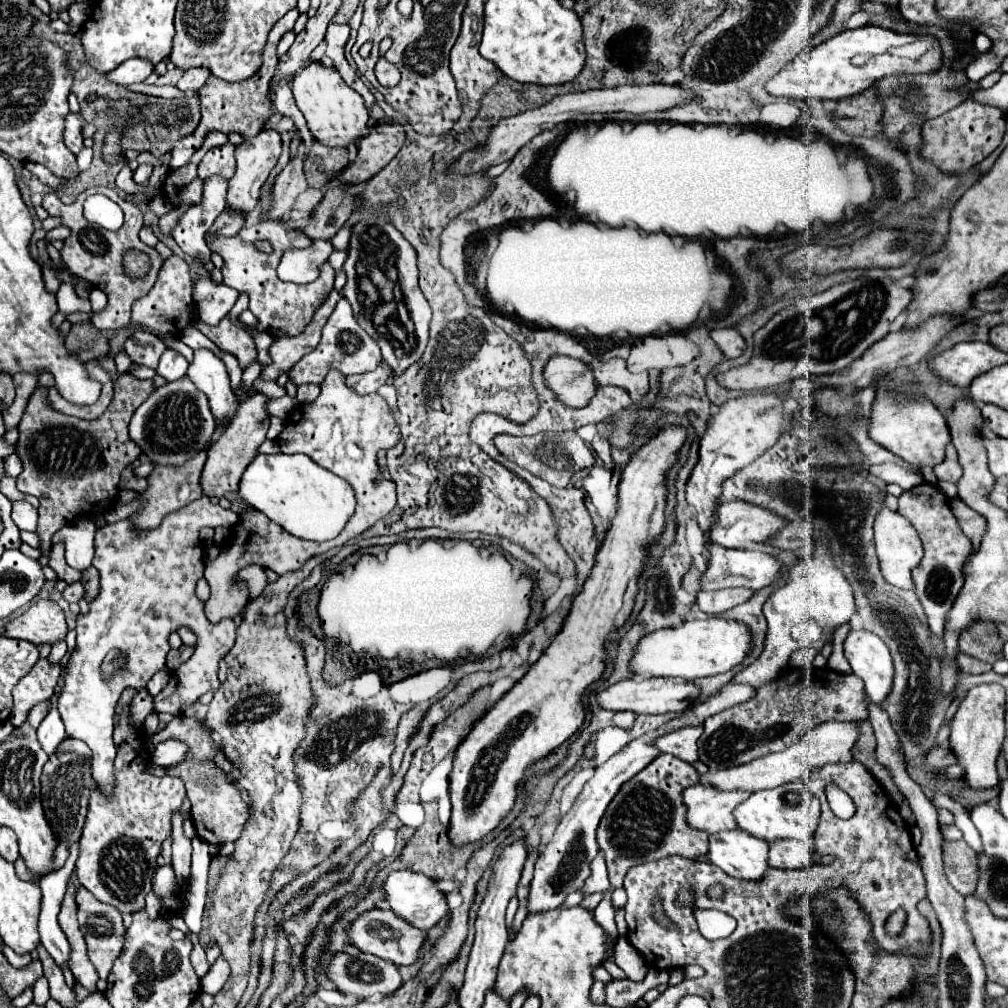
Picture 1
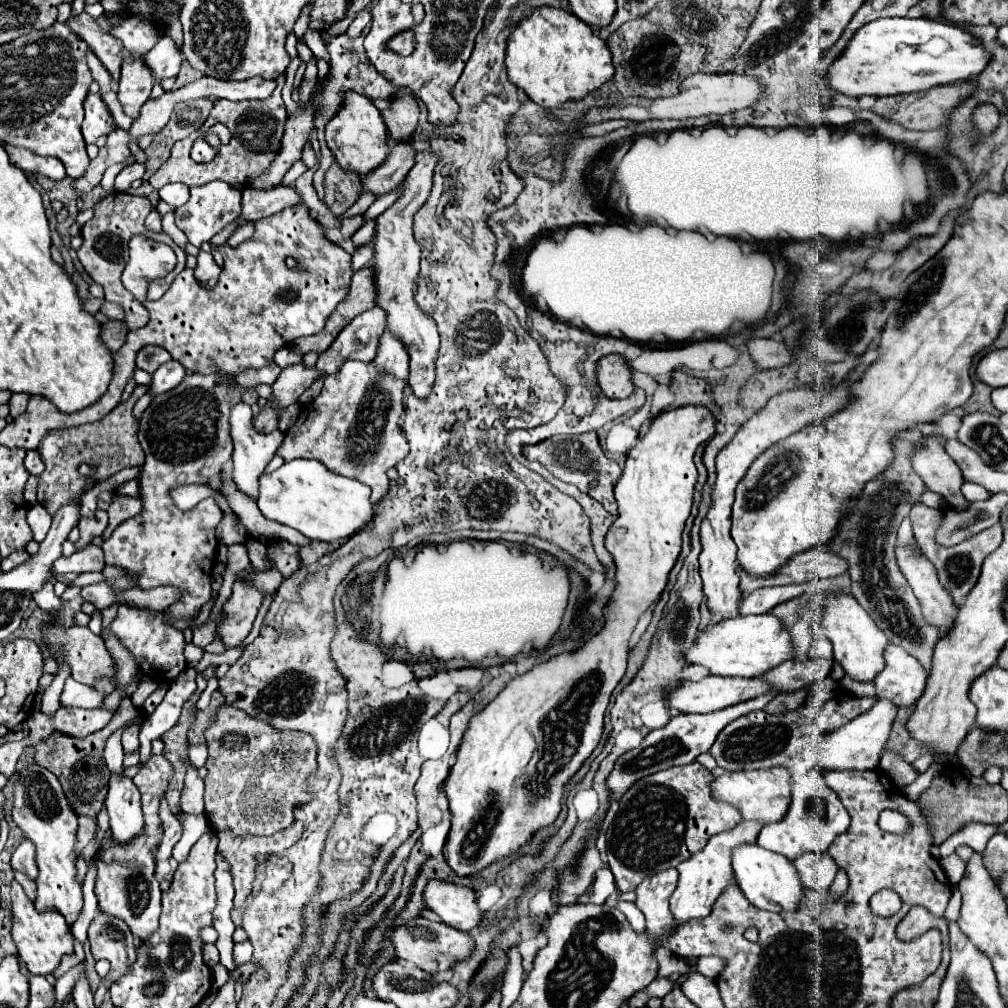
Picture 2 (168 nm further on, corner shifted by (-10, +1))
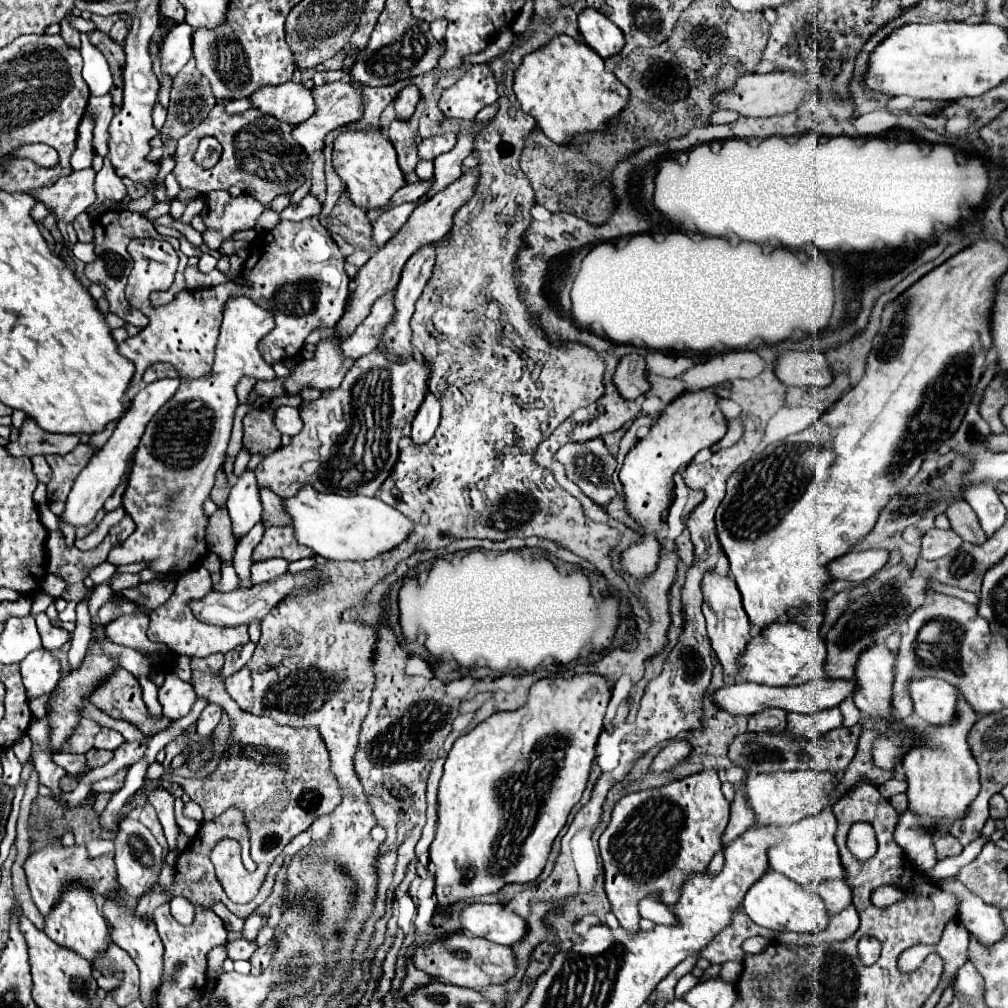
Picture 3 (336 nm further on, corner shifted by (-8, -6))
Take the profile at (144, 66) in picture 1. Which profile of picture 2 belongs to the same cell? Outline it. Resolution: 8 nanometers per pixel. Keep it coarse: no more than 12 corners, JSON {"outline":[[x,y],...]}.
{"outline":[[168,35],[144,59],[156,81],[176,77],[182,53]]}

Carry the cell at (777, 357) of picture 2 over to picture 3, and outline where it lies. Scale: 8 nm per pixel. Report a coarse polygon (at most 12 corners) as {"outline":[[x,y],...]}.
{"outline":[[782,352],[776,376],[786,386],[826,388],[822,352]]}

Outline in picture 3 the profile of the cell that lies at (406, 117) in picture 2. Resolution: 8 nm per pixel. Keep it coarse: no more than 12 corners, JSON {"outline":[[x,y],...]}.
{"outline":[[408,84],[394,102],[400,120],[414,112],[420,90]]}

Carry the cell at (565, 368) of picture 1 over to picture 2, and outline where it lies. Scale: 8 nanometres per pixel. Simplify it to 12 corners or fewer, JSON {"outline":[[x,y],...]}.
{"outline":[[620,355],[598,359],[596,381],[608,399],[634,391]]}

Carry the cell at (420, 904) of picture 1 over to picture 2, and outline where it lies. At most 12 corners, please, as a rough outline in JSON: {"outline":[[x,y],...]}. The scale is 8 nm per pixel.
{"outline":[[430,879],[422,899],[442,923],[482,921],[470,887]]}

